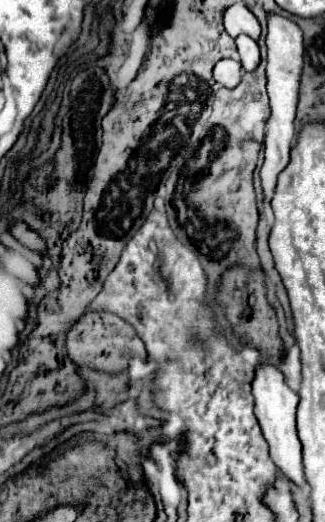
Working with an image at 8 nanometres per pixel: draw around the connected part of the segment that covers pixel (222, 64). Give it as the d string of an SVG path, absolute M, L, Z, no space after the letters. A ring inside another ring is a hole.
M222 59L214 67L214 79L228 89L234 89L242 81L244 69L238 59Z

